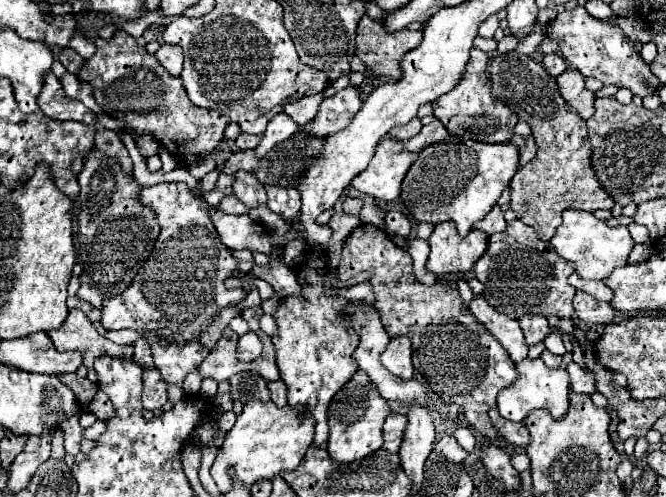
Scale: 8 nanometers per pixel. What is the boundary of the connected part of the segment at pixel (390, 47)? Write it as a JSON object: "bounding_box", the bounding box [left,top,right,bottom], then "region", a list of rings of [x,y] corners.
{"bounding_box":[356,17,422,81],"region":[[[362,17],[356,31],[356,55],[374,75],[386,75],[390,81],[400,81],[400,61],[408,51],[418,47],[420,39],[422,33],[410,29],[386,35],[380,21]]]}

